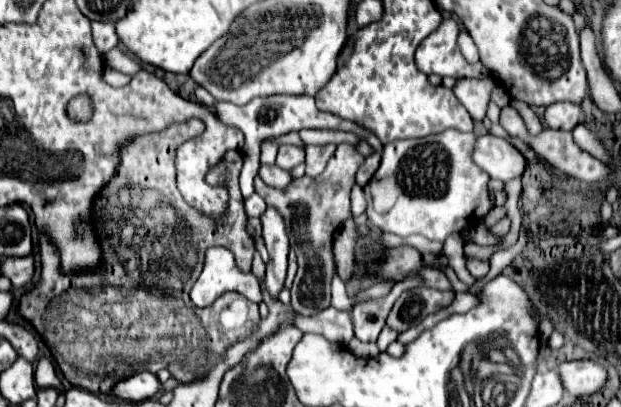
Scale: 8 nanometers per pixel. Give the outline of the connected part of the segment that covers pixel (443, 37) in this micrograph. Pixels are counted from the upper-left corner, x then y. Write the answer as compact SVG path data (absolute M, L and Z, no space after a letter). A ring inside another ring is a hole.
M443 20L439 30L429 34L415 52L417 68L423 74L439 74L439 76L451 76L451 78L465 78L465 76L477 76L481 72L473 72L469 62L463 58L459 46L457 46L459 28L457 22Z

